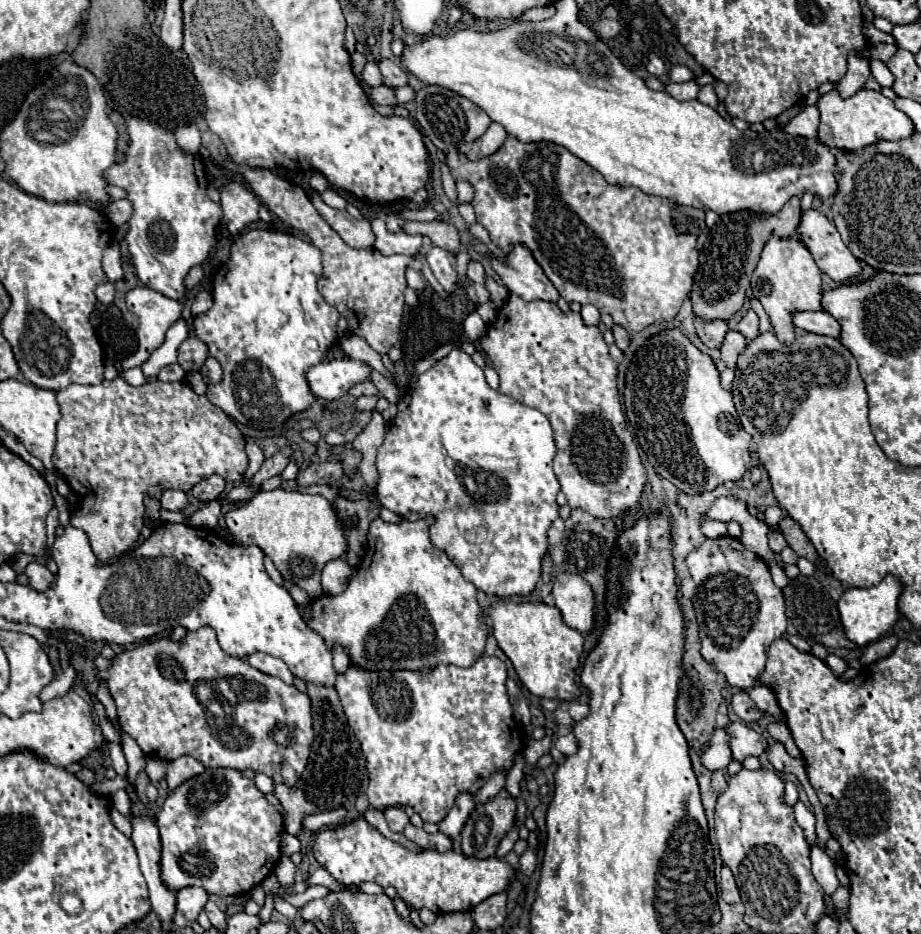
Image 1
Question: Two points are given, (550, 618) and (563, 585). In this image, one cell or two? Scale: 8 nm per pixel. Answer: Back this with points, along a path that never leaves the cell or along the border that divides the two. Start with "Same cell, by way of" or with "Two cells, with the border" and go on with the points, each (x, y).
Two cells, with the border (555, 606), (560, 610), (564, 623), (566, 623), (568, 627), (576, 629), (576, 631), (579, 631), (583, 635)

